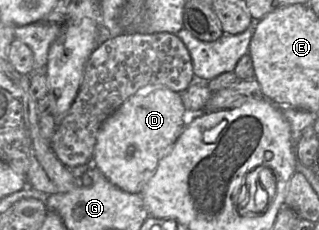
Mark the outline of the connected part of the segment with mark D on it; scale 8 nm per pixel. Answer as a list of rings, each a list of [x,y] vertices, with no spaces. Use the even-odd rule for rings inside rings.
[[[147,86],[129,97],[101,125],[93,152],[93,165],[115,186],[132,194],[140,194],[155,174],[162,157],[169,153],[186,124],[186,109],[180,93],[164,86]]]

